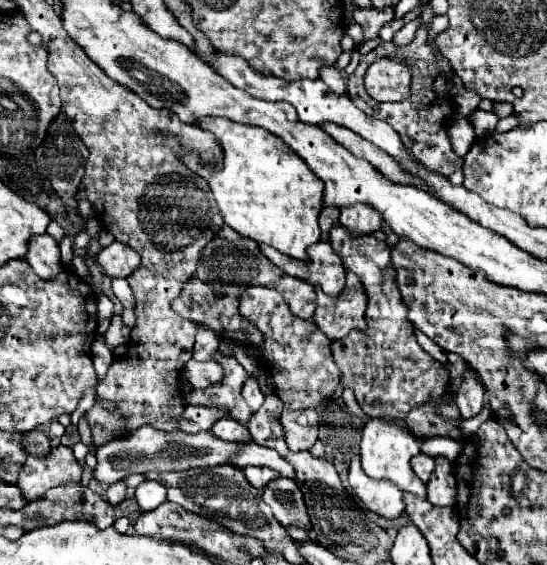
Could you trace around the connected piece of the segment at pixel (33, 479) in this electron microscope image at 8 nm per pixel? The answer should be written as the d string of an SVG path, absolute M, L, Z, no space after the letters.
M68 446L52 448L48 458L28 456L16 486L22 490L26 500L40 498L48 488L62 486L66 482L80 482L80 464Z

